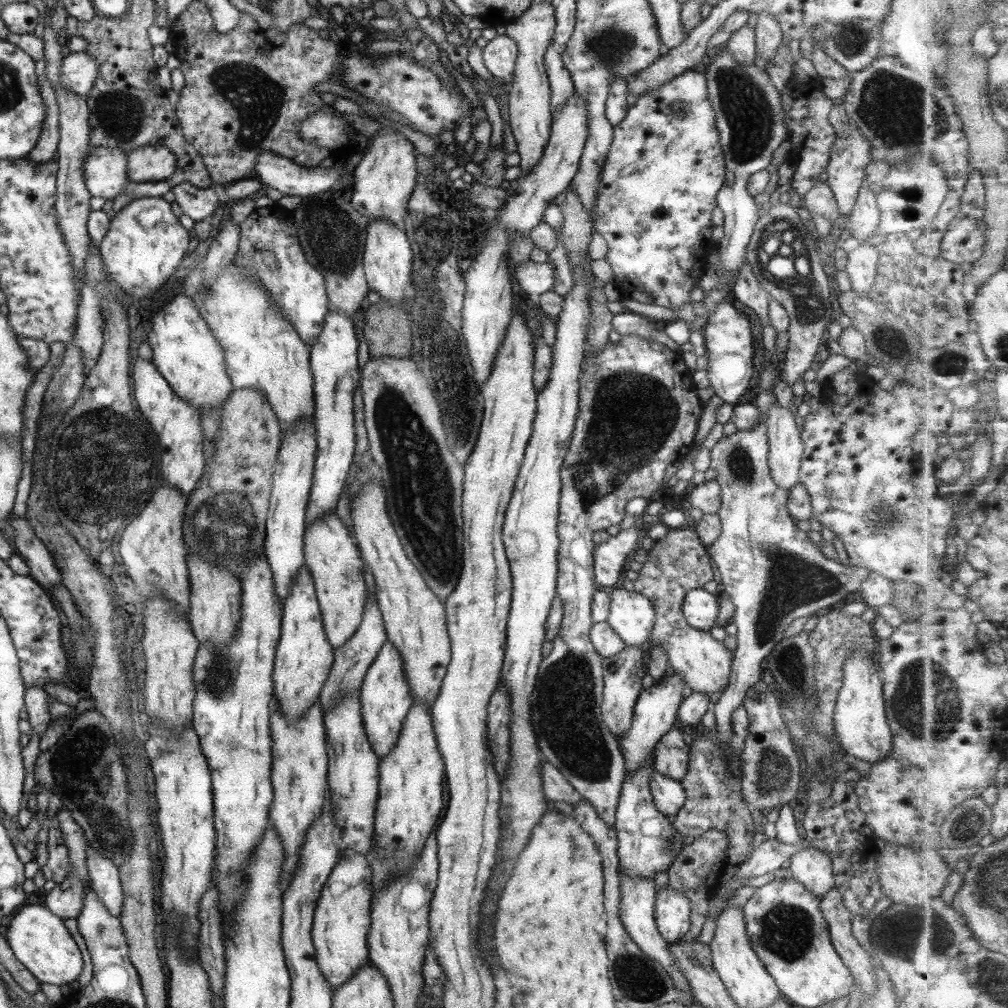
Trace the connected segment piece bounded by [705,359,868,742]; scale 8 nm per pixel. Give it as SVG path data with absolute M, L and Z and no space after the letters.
M775 359L768 362L758 378L758 393L755 407L758 408L759 421L749 431L736 431L733 435L721 437L710 450L709 468L716 472L714 481L720 486L720 508L716 515L720 520L720 533L706 551L716 573L717 582L729 595L735 605L732 623L736 626L737 647L733 652L728 685L713 705L715 728L711 735L718 742L728 742L734 736L731 730L731 715L742 705L745 693L759 681L761 660L765 658L780 642L783 631L792 620L801 616L827 611L838 605L848 592L858 590L861 580L865 579L868 570L852 565L845 566L826 558L815 547L807 533L796 526L796 521L786 510L788 492L781 490L771 478L767 464L767 440L765 439L765 418L767 409L776 403L773 388L779 379L779 362Z

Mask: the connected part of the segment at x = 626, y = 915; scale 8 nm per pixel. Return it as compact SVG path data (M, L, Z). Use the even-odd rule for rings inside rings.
M621 874L619 877L619 908L618 917L626 930L626 933L631 937L631 940L647 955L647 958L655 961L663 968L665 974L671 978L674 987L682 991L689 991L687 981L683 979L683 975L679 973L679 969L673 965L670 952L666 949L665 942L661 935L657 932L653 906L655 904L654 884L652 880L644 879L643 877L630 877L629 875Z

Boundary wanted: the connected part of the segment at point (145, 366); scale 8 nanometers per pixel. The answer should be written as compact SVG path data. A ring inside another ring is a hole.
M138 357L131 368L131 375L133 400L155 431L162 448L161 476L169 487L175 487L183 497L188 497L204 470L204 434L199 422L199 411L173 395L169 385L151 362Z

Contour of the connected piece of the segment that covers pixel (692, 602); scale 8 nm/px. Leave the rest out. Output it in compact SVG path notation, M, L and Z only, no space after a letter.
M703 588L686 590L682 600L681 614L689 626L707 632L714 626L717 613L715 593L709 593Z

